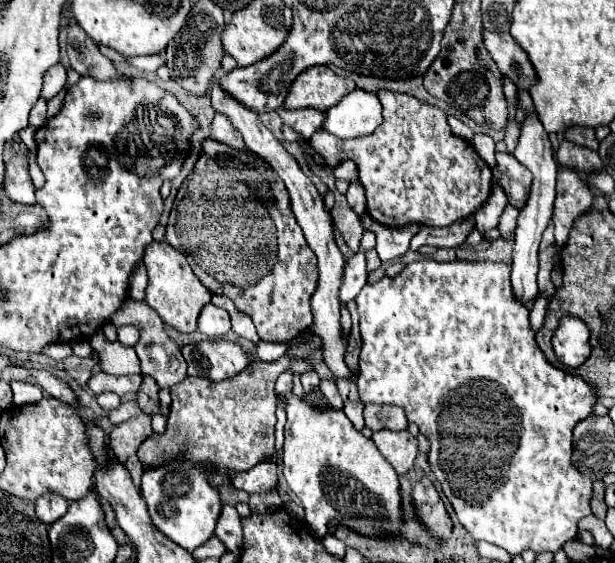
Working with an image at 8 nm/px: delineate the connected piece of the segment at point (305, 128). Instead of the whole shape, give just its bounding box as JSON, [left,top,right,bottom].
[277,107,325,139]

